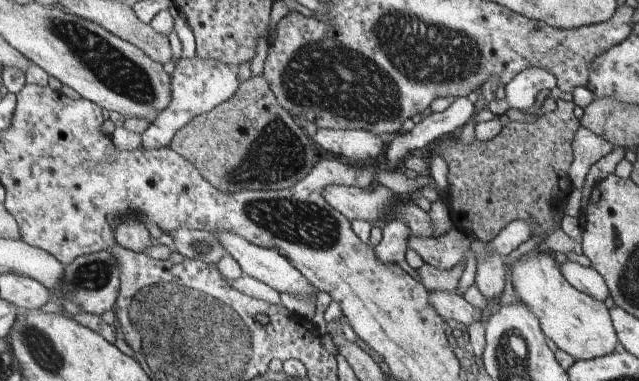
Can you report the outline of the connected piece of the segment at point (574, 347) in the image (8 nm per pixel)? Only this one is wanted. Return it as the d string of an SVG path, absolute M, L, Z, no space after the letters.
M528 252L519 256L511 265L512 284L517 300L539 318L541 330L551 338L557 348L568 352L575 361L591 360L609 355L618 348L619 339L615 332L609 309L604 301L573 288L565 280L559 263L551 252Z

